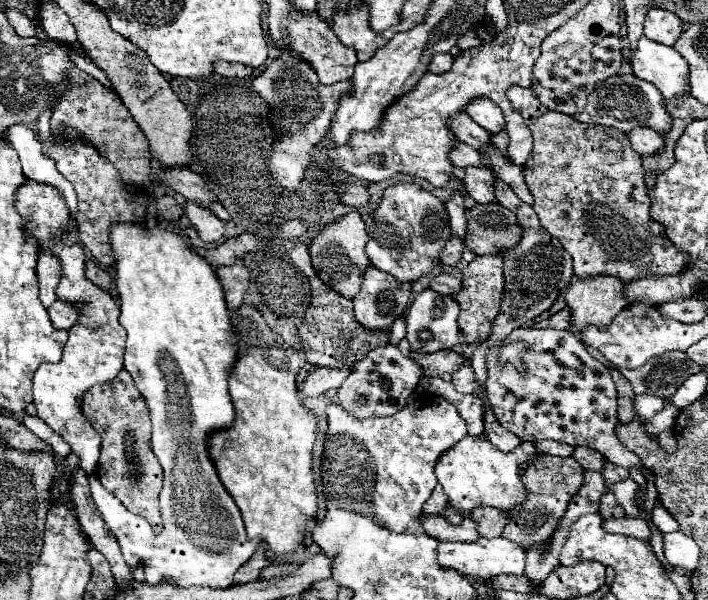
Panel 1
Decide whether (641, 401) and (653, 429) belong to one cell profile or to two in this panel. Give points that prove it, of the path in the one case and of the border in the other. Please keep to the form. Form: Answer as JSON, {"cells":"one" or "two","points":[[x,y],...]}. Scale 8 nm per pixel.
{"cells":"two","points":[[645,424],[645,422],[648,422],[652,417],[654,417],[654,415],[656,415],[656,413],[660,413],[660,411],[664,409],[668,402]]}

